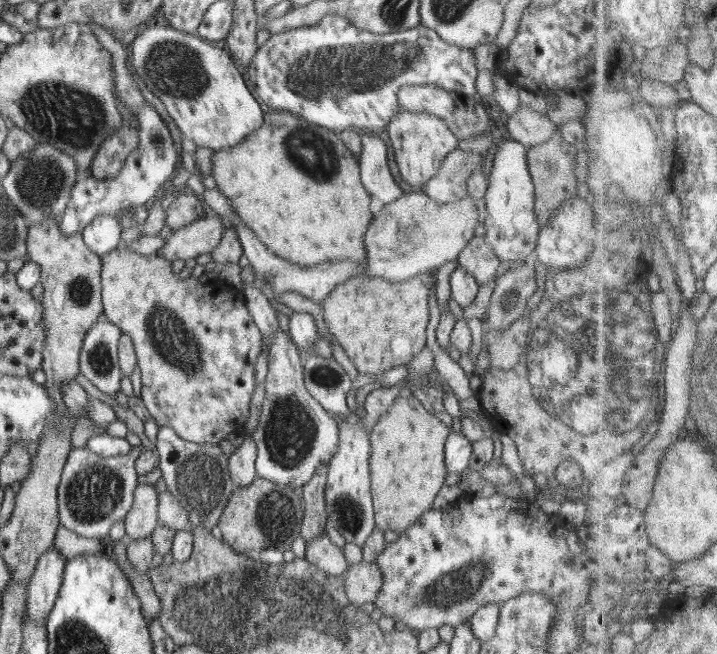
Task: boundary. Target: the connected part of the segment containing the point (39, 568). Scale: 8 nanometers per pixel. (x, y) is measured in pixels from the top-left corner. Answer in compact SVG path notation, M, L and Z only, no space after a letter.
M55 544L39 558L27 587L25 608L31 622L45 620L55 607L67 560Z

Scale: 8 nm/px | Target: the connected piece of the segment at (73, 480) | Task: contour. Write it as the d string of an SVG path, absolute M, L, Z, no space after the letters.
M86 447L72 449L64 464L57 491L60 525L85 538L108 540L110 528L118 521L125 521L134 501L139 476L135 461L142 452L143 448L132 447L130 454L106 458Z

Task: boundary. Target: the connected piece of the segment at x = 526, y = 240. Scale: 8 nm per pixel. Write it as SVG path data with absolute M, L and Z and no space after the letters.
M502 139L491 150L486 198L486 219L480 233L498 259L502 261L523 261L536 249L539 235L539 218L535 211L535 184L527 163L527 151L521 142Z

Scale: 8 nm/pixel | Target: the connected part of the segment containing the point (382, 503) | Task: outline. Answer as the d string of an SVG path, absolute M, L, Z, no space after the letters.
M398 397L393 405L379 417L370 432L370 488L374 508L375 525L382 531L395 530L404 533L430 511L434 498L438 496L447 476L445 444L450 434L448 426L438 417L428 412L414 397Z

